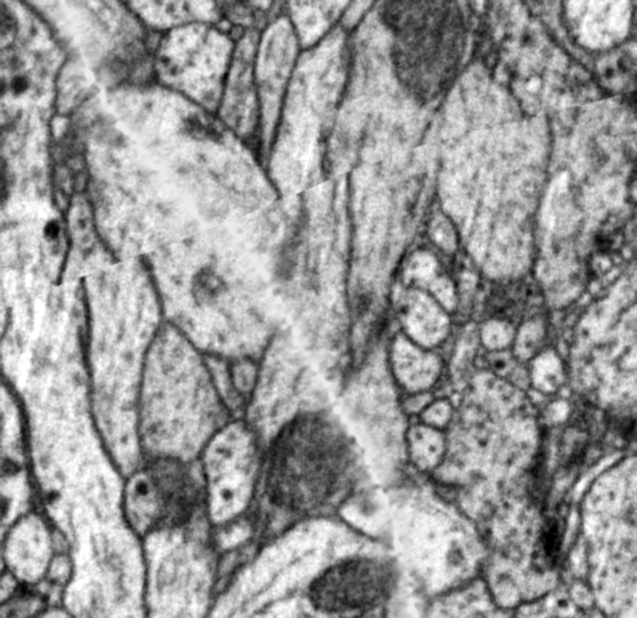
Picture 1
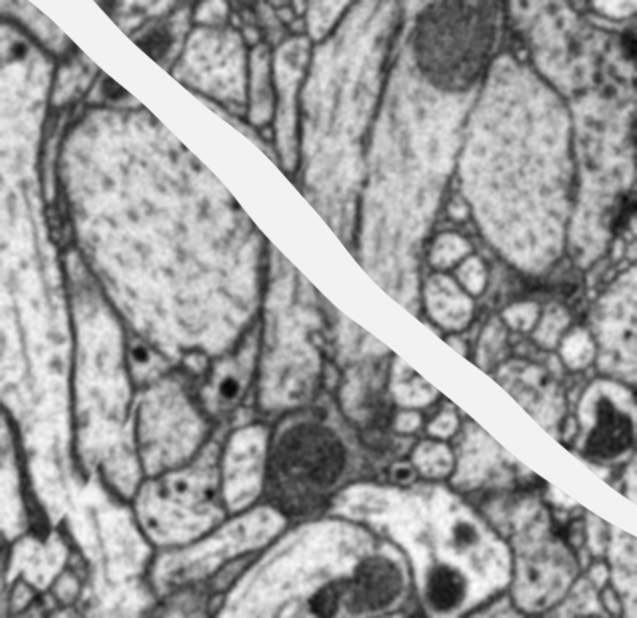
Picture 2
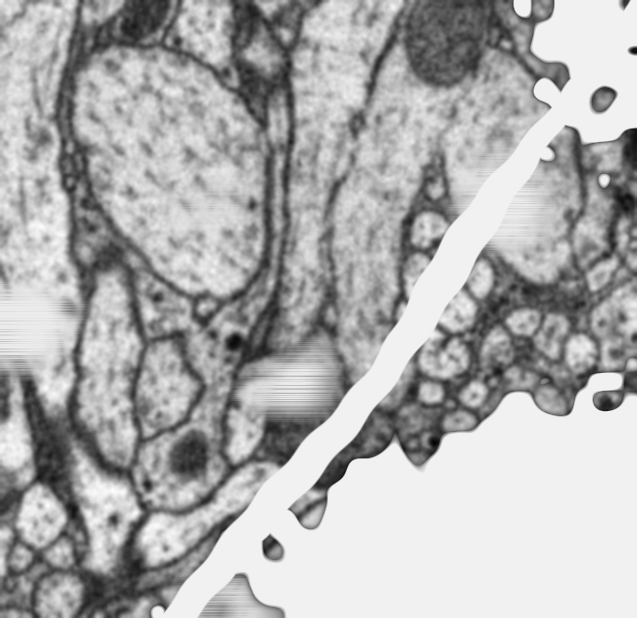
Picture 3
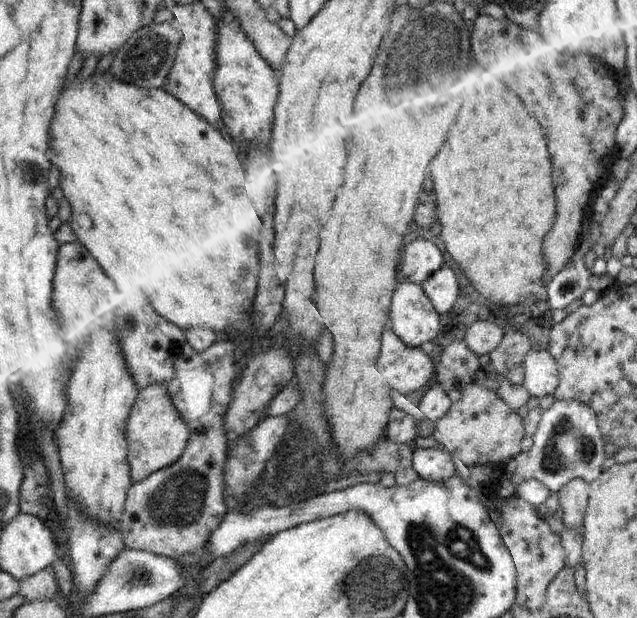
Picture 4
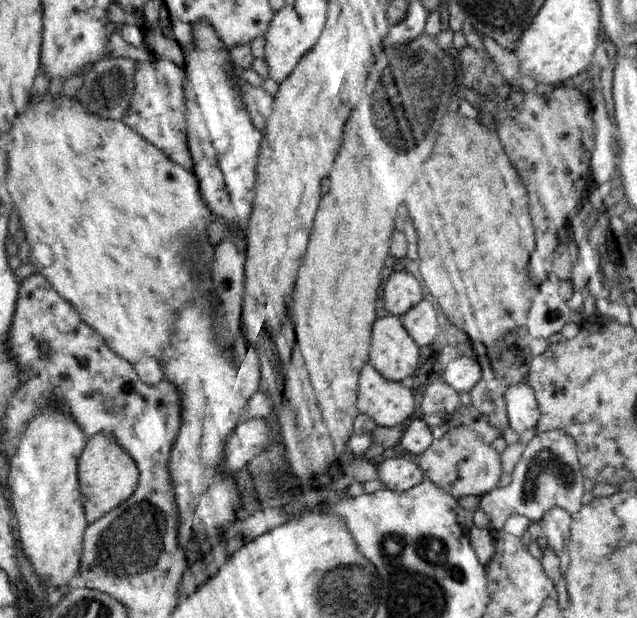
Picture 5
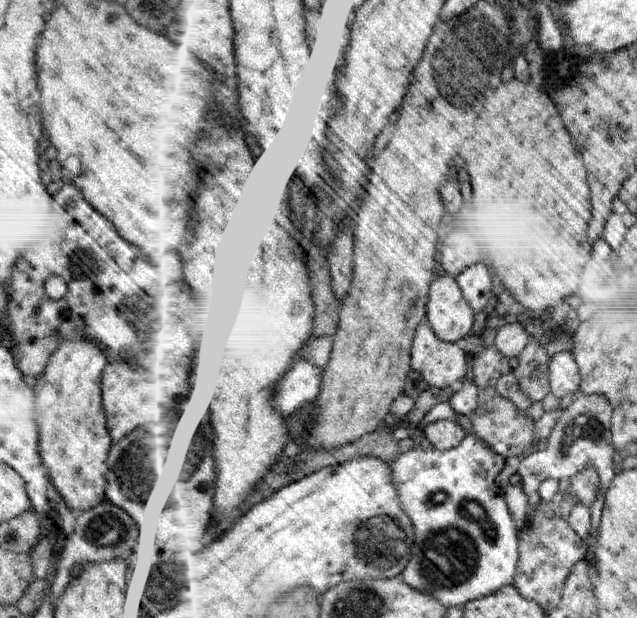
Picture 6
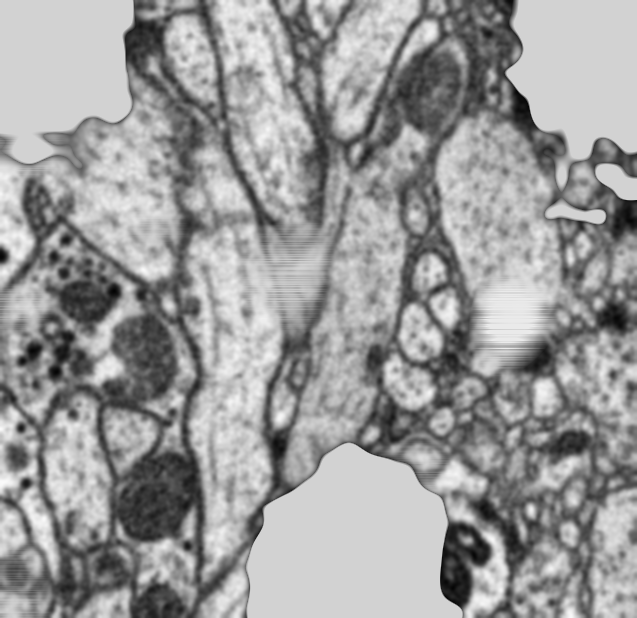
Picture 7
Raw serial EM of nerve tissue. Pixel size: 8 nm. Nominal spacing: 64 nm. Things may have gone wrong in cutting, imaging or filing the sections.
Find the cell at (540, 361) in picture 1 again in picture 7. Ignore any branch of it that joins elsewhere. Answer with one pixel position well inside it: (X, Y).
(547, 400)

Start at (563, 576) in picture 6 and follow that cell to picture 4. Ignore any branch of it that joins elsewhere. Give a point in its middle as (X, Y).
(481, 429)

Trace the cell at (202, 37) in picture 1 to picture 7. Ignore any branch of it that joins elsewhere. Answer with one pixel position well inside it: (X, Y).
(191, 59)

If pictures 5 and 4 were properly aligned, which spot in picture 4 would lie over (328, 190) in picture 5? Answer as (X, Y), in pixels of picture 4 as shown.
(352, 154)

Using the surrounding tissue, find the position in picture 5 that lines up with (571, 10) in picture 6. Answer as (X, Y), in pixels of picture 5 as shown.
(511, 48)

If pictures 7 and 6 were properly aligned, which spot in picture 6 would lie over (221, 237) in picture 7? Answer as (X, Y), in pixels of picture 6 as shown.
(221, 190)

